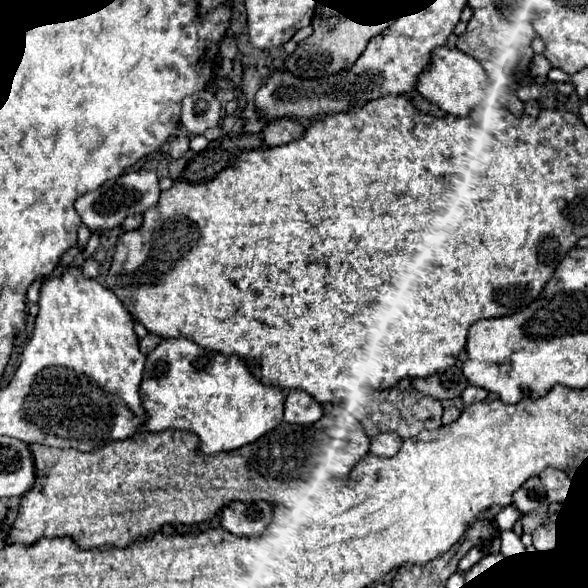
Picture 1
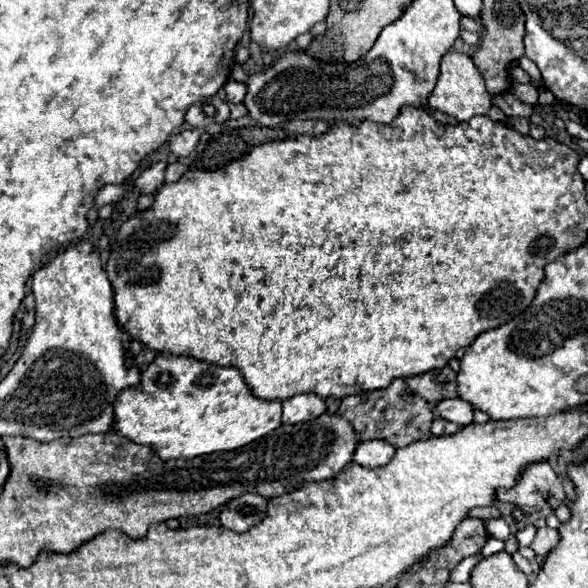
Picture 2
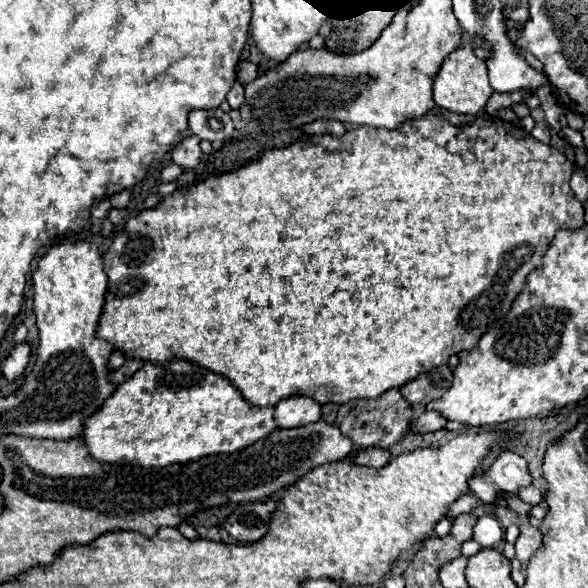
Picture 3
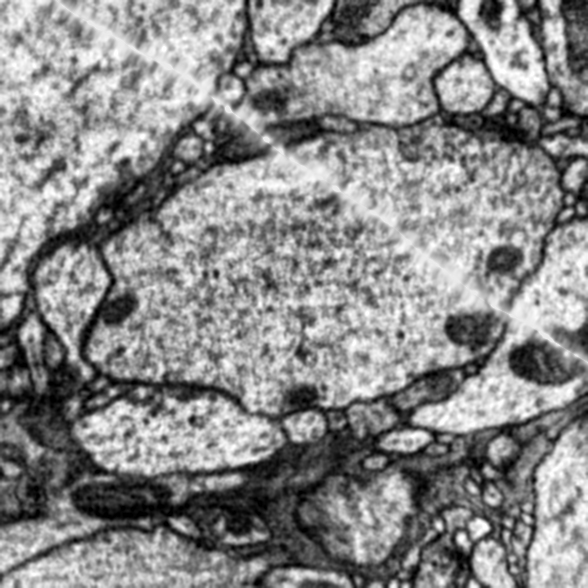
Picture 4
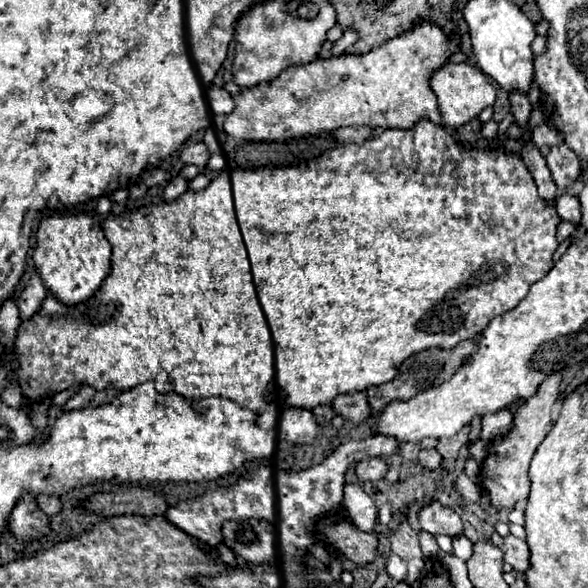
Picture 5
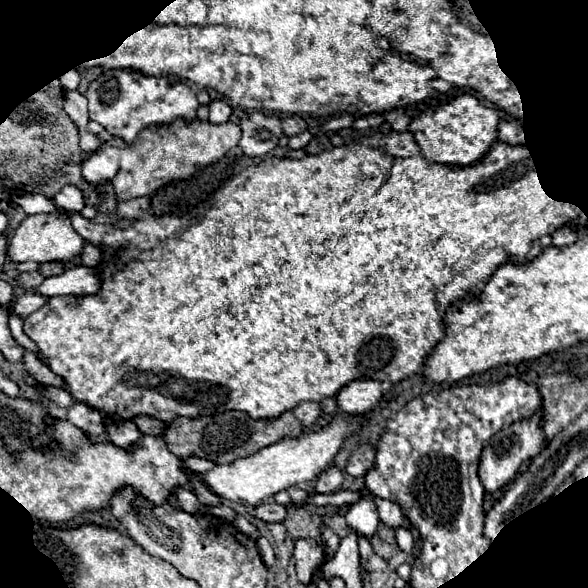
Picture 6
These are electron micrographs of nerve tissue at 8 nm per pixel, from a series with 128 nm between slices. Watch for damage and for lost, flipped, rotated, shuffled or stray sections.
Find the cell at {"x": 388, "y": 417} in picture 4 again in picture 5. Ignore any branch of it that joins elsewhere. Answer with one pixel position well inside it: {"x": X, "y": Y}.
{"x": 355, "y": 407}

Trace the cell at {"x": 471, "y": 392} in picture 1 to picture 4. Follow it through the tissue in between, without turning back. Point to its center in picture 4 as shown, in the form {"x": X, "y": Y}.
{"x": 400, "y": 441}

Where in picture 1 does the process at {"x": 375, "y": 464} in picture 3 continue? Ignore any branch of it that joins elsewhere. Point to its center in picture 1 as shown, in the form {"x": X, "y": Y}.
{"x": 387, "y": 445}

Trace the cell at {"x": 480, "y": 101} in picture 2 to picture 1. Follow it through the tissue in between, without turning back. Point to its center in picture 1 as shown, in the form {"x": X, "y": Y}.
{"x": 454, "y": 81}

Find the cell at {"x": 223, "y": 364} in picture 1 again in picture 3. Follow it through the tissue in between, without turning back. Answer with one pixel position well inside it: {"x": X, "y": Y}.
{"x": 171, "y": 413}

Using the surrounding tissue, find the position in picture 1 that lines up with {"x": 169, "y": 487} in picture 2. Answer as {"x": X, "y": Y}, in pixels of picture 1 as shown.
{"x": 174, "y": 495}

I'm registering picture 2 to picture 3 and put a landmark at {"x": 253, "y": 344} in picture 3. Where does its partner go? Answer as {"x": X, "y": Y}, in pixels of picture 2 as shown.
{"x": 259, "y": 350}

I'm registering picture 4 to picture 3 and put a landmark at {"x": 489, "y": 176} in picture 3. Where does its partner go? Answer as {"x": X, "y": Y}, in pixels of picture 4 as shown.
{"x": 485, "y": 174}

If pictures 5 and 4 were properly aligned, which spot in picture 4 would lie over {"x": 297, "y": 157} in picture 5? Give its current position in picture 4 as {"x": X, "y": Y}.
{"x": 300, "y": 144}

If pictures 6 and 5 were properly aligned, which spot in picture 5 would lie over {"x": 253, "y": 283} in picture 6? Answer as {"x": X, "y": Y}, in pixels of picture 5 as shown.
{"x": 315, "y": 266}

